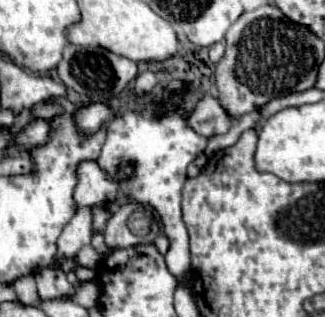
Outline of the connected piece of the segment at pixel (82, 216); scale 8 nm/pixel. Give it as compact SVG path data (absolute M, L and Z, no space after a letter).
M80 208L60 236L58 254L74 256L80 248L90 244L90 238L92 238L92 208Z

